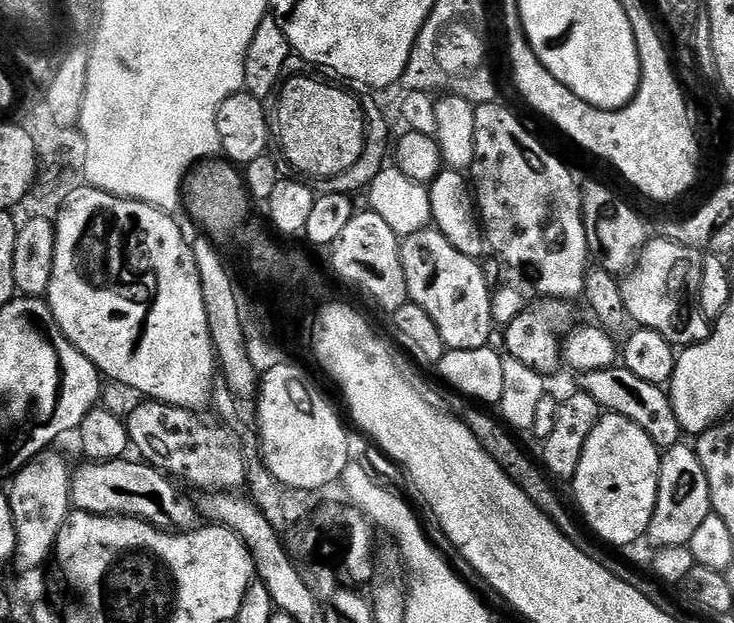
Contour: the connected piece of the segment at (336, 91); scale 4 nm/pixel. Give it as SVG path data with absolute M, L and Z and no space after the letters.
M305 75L285 79L277 98L274 124L278 126L282 152L302 172L301 175L313 179L329 177L348 170L358 162L365 148L367 124L356 94Z

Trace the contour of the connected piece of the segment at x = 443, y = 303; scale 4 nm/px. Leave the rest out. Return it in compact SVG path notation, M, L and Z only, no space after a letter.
M429 226L420 232L405 236L400 241L402 270L406 274L408 299L422 306L444 339L445 349L478 350L488 347L492 320L493 293L477 261L454 250L444 235Z

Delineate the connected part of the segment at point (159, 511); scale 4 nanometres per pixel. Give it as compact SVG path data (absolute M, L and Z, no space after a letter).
M121 458L103 462L84 462L80 469L72 472L71 503L81 512L93 512L96 516L134 516L137 520L153 524L155 528L174 532L191 532L201 523L202 516L197 505L180 496L179 490L175 488L177 485L165 473L153 468L151 464L131 464L130 461L131 459Z

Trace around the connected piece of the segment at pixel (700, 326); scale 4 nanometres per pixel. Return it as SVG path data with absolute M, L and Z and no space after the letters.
M649 239L640 250L634 267L620 280L622 302L633 325L649 328L674 346L701 344L710 333L712 324L702 314L702 266L704 256L673 240Z

